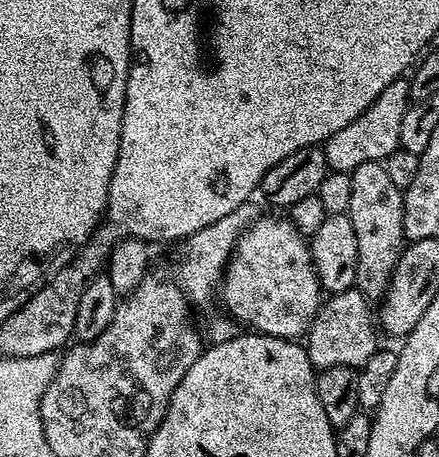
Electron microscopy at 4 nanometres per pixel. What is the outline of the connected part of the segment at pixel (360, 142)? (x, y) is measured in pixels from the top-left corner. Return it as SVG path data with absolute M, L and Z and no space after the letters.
M403 78L393 80L384 90L380 90L380 98L360 114L360 118L352 118L344 130L336 130L324 142L326 166L332 172L352 173L356 166L364 166L364 162L384 162L400 147L400 122L404 122L406 109L410 107L410 81Z

